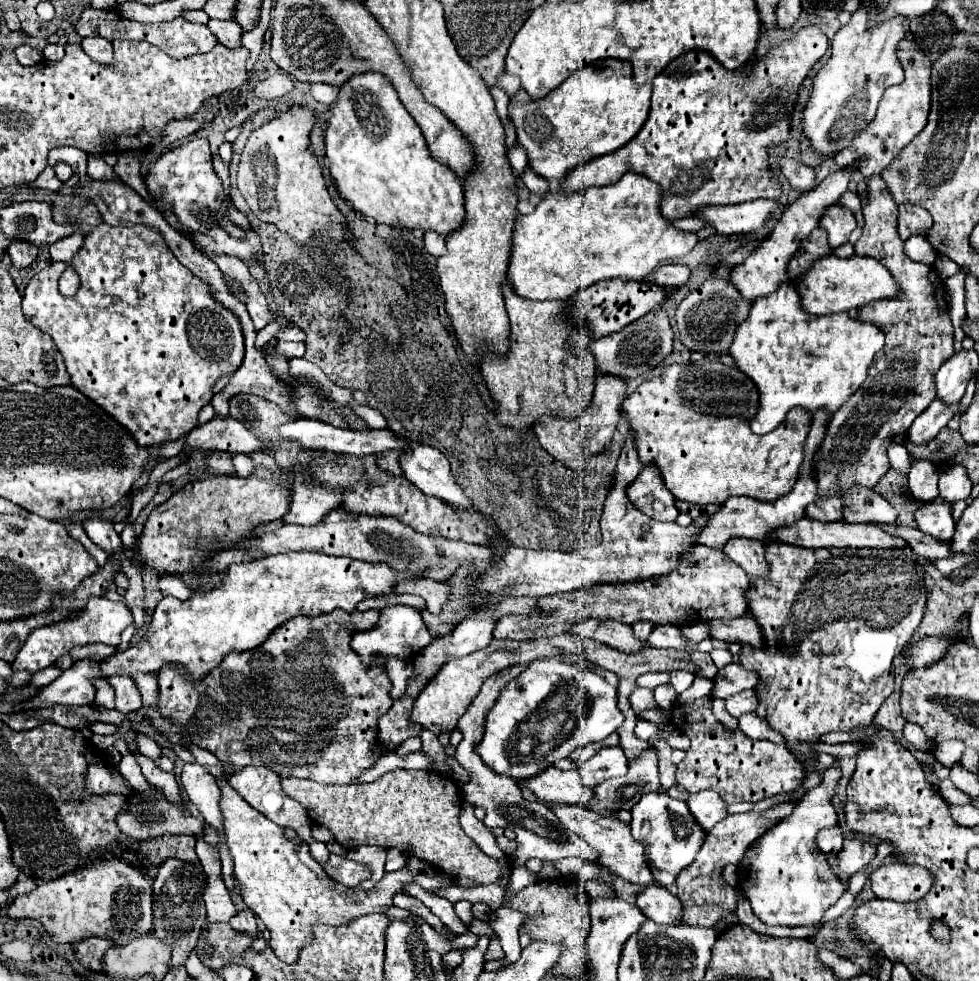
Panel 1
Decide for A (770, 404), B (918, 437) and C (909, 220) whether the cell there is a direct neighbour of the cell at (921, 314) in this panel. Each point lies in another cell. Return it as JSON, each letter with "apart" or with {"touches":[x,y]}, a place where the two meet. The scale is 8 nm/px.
{"A":{"touches":[872,361]},"B":{"touches":[918,415]},"C":{"touches":[896,225]}}

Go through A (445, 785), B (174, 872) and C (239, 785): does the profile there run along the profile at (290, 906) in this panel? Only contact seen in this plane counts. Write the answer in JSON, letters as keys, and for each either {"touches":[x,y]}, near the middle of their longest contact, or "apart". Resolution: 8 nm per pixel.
{"A":{"touches":[421,859]},"B":"apart","C":{"touches":[251,804]}}

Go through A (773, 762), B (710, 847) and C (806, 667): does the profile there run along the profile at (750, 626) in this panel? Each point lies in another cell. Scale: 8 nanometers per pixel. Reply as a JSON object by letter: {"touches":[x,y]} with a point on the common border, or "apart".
{"A":"apart","B":"apart","C":{"touches":[761,634]}}

